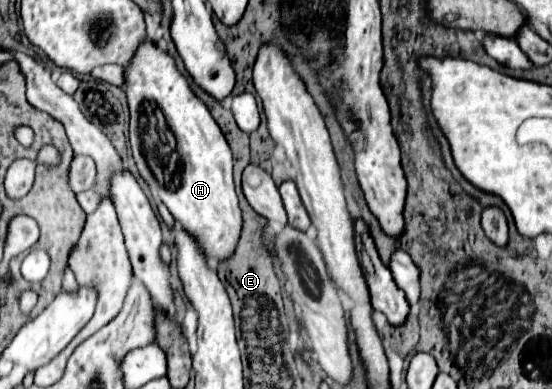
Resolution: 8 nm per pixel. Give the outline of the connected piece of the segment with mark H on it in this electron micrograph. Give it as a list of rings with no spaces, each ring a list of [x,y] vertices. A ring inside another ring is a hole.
[[[149,40],[139,46],[135,62],[127,68],[125,90],[131,110],[129,144],[141,178],[169,208],[175,222],[195,238],[207,264],[217,270],[219,262],[225,262],[235,254],[243,228],[243,216],[233,184],[233,156],[221,128],[209,114],[207,106],[193,94],[189,82],[177,70],[175,60]],[[153,106],[163,112],[165,122],[177,140],[175,152],[179,154],[179,164],[175,168],[169,166],[169,150],[159,146],[163,138],[157,134],[157,126],[153,124],[157,122],[153,118]]]

